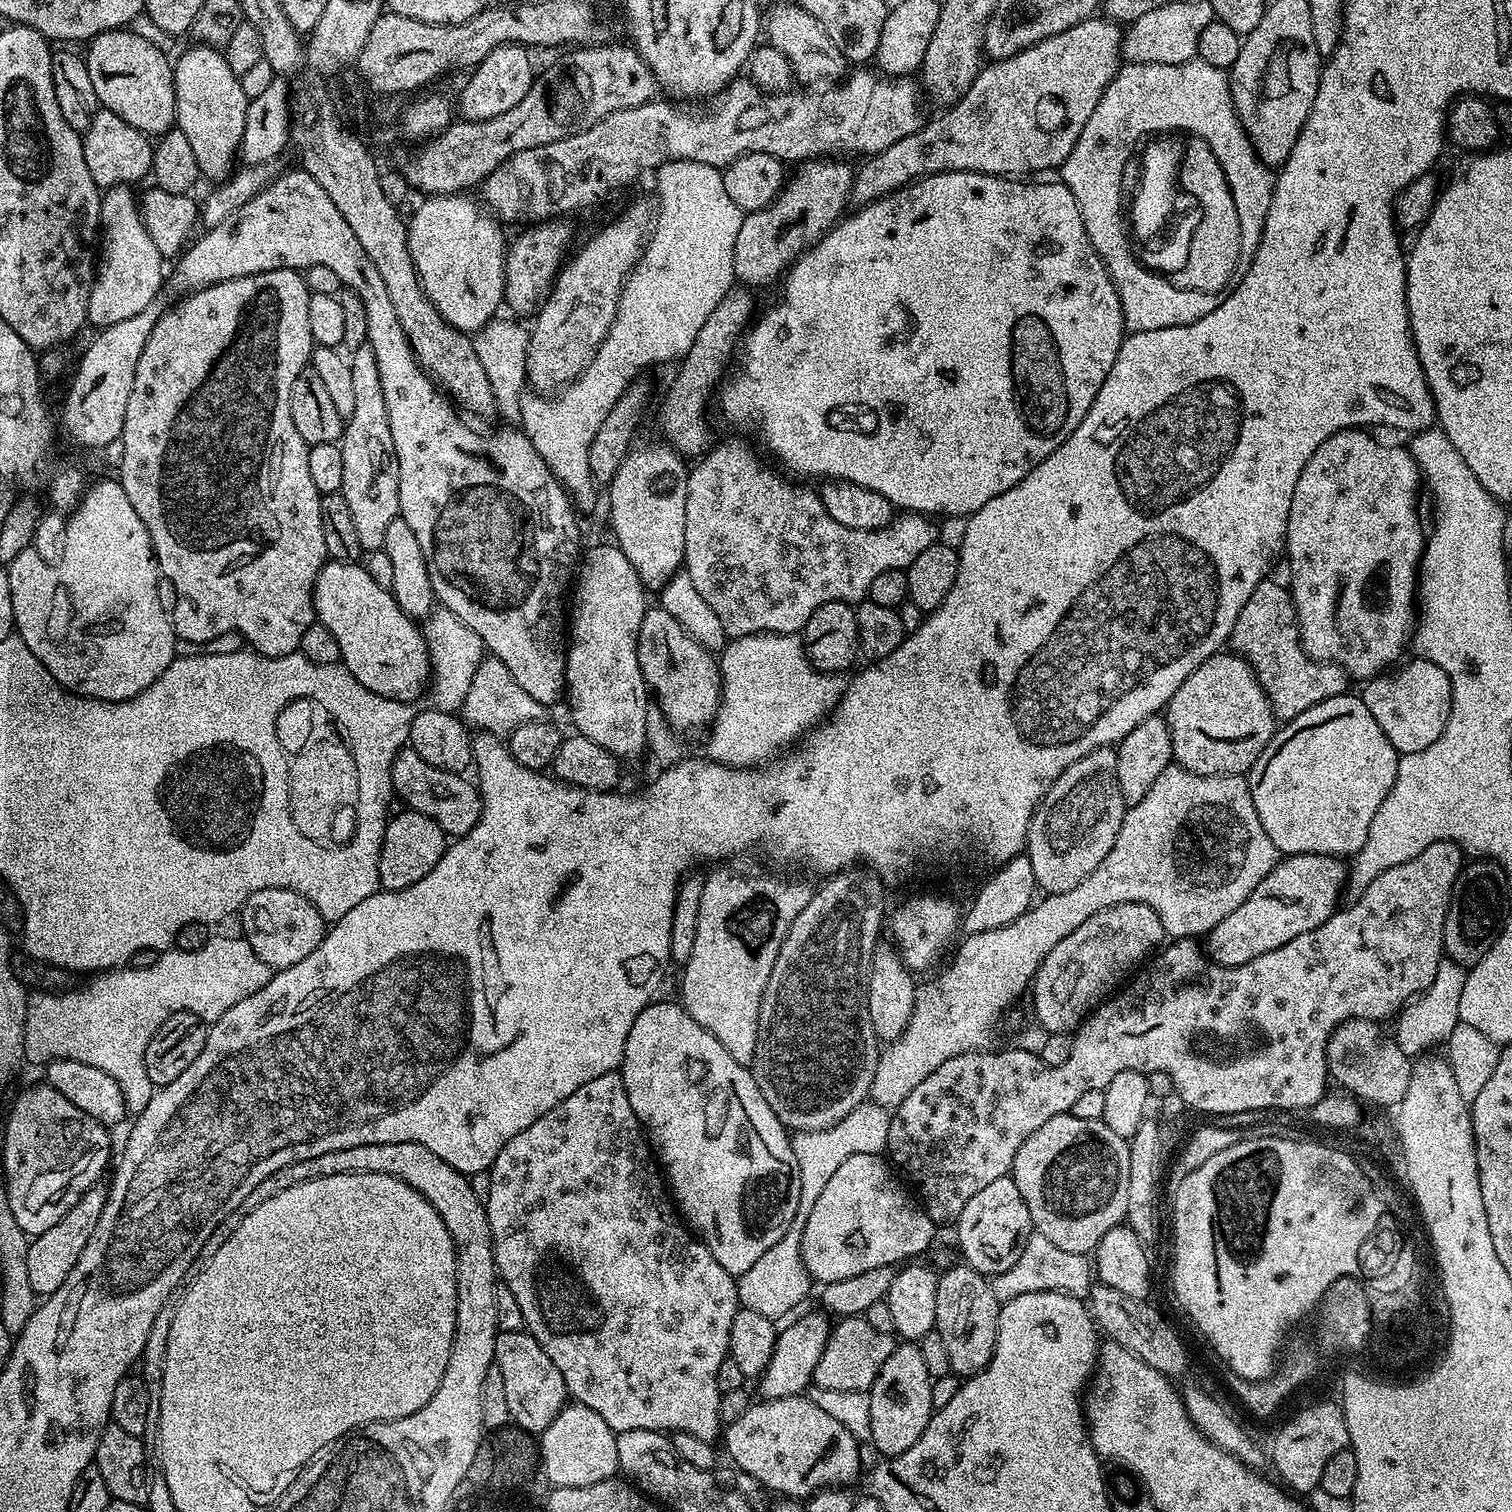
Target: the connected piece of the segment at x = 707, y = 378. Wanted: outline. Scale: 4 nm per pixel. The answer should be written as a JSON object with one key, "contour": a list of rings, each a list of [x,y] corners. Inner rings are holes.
{"contour":[[[740,286],[733,287],[726,298],[722,298],[718,306],[714,306],[714,314],[706,318],[706,326],[702,326],[698,338],[694,338],[694,346],[690,346],[687,356],[679,361],[680,373],[673,378],[672,385],[664,396],[664,405],[660,408],[660,428],[664,431],[663,439],[685,457],[696,458],[709,451],[708,403],[711,400],[713,403],[712,391],[720,379],[725,379],[724,371],[727,370],[732,355],[735,352],[737,355],[738,341],[753,320],[751,294],[743,292]]]}

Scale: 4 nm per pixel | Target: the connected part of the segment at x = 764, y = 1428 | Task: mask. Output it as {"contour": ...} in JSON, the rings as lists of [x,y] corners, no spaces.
{"contour":[[[804,1394],[757,1401],[749,1403],[746,1414],[722,1432],[724,1448],[737,1469],[784,1498],[809,1498],[824,1489],[852,1486],[860,1472],[861,1441],[838,1418],[830,1418]]]}

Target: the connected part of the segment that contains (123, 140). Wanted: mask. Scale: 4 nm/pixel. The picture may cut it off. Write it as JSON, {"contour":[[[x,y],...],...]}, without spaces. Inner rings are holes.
{"contour":[[[98,110],[90,122],[90,126],[82,134],[86,166],[90,166],[90,174],[94,182],[102,190],[126,184],[136,186],[143,176],[152,171],[153,141],[144,135],[142,130],[134,130],[130,122],[122,122],[118,114]]]}

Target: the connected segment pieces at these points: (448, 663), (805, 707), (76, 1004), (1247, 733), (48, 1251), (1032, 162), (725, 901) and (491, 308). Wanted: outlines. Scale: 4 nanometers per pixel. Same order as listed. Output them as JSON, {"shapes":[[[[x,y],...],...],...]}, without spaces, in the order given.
{"shapes":[[[[440,606],[427,617],[426,623],[436,635],[434,651],[431,653],[432,671],[430,691],[426,700],[429,705],[441,708],[444,712],[459,713],[466,702],[466,694],[470,694],[470,682],[474,682],[474,674],[478,674],[478,666],[486,659],[486,649],[482,638],[466,626],[449,608]]],[[[759,632],[749,636],[735,637],[724,648],[724,653],[719,653],[718,663],[720,666],[720,705],[716,711],[716,717],[713,718],[708,736],[707,759],[725,764],[731,768],[755,768],[763,766],[779,757],[785,750],[791,749],[811,729],[813,726],[821,723],[827,717],[828,713],[836,707],[836,703],[842,698],[846,687],[846,680],[843,675],[830,672],[820,672],[808,661],[804,653],[804,642],[799,635],[782,634],[781,632]]],[[[216,936],[205,942],[201,948],[193,952],[176,952],[164,950],[149,968],[132,968],[124,966],[119,970],[105,970],[93,975],[89,984],[68,992],[65,996],[55,996],[52,992],[40,992],[28,997],[28,1017],[24,1023],[24,1055],[27,1063],[46,1066],[52,1060],[73,1060],[86,1062],[86,1066],[94,1066],[98,1070],[106,1070],[118,1086],[122,1086],[124,1101],[128,1112],[139,1114],[146,1110],[153,1089],[149,1087],[146,1074],[146,1046],[150,1046],[150,1038],[170,1018],[174,1012],[193,1012],[205,1022],[214,1021],[230,1006],[238,1006],[242,998],[250,998],[250,994],[258,994],[266,982],[274,975],[248,941],[236,936]]],[[[1224,650],[1211,656],[1170,698],[1166,719],[1172,758],[1179,767],[1203,776],[1244,776],[1266,750],[1278,727],[1272,703],[1242,657]]],[[[103,1183],[93,1184],[91,1188],[84,1191],[82,1198],[78,1198],[76,1205],[62,1219],[54,1222],[54,1226],[50,1226],[50,1230],[31,1237],[26,1254],[26,1278],[30,1278],[30,1286],[36,1291],[37,1297],[43,1298],[54,1294],[58,1286],[62,1286],[62,1282],[70,1278],[70,1270],[74,1270],[74,1262],[78,1262],[82,1250],[86,1250],[86,1242],[90,1242],[90,1234],[94,1234],[94,1226],[98,1226],[98,1218],[102,1218],[102,1210],[106,1206],[107,1197],[108,1189]]],[[[1107,18],[1096,19],[1078,22],[1070,26],[1070,30],[1062,30],[1062,34],[1046,38],[1010,58],[992,60],[989,68],[988,65],[981,67],[970,90],[966,90],[955,104],[941,111],[944,113],[937,120],[929,119],[917,132],[902,138],[902,142],[894,142],[894,146],[886,146],[886,150],[878,155],[867,157],[861,163],[864,165],[855,169],[851,203],[856,206],[873,204],[923,176],[943,172],[984,172],[988,176],[1020,178],[1023,172],[1059,169],[1070,150],[1074,150],[1074,142],[1078,142],[1082,126],[1086,126],[1090,114],[1094,114],[1098,98],[1102,98],[1122,63],[1121,25]]],[[[716,866],[705,879],[702,886],[702,902],[698,905],[698,930],[694,934],[694,950],[690,953],[690,962],[682,965],[684,977],[680,980],[680,996],[684,1008],[722,1046],[734,1062],[748,1066],[754,1058],[758,1042],[758,1014],[766,982],[770,982],[770,970],[778,962],[778,950],[794,926],[794,918],[806,910],[814,891],[813,885],[803,884],[800,880],[783,880],[780,876],[743,876],[732,866]]],[[[468,194],[428,196],[425,204],[407,221],[410,258],[418,270],[424,292],[434,302],[438,314],[460,332],[475,334],[504,304],[504,257],[506,239],[501,221],[487,207],[475,204]]]]}

